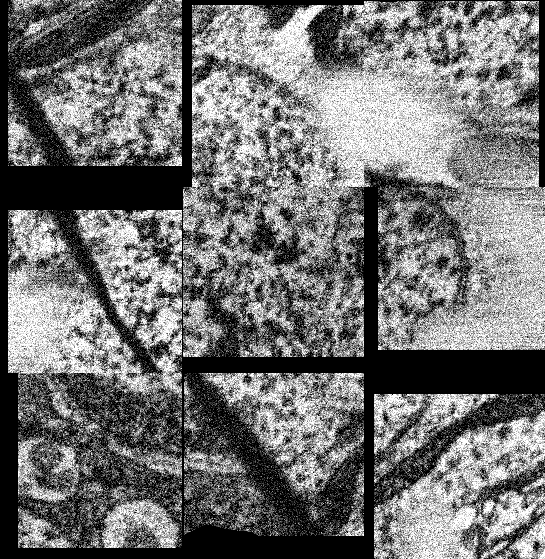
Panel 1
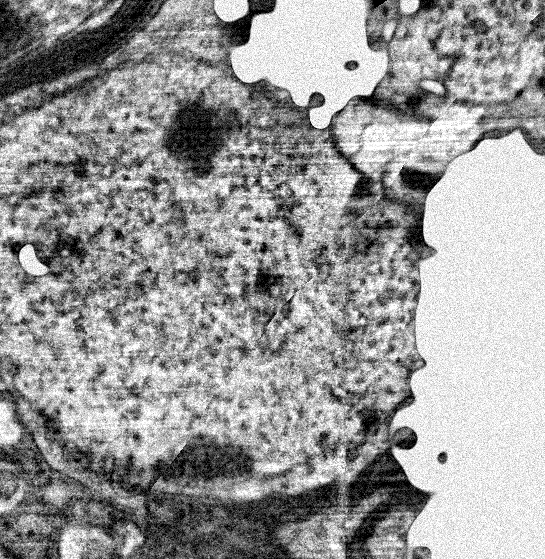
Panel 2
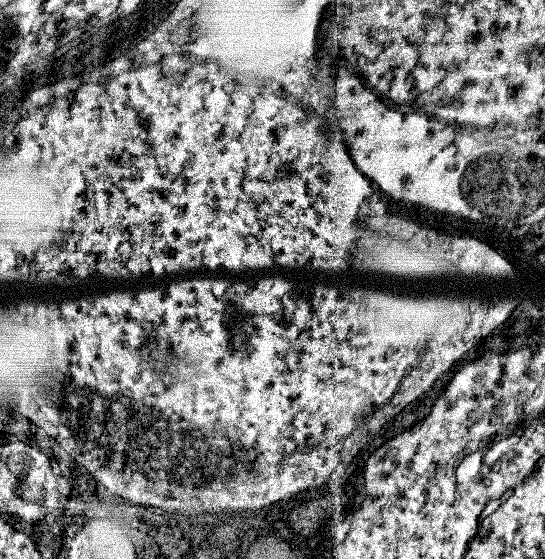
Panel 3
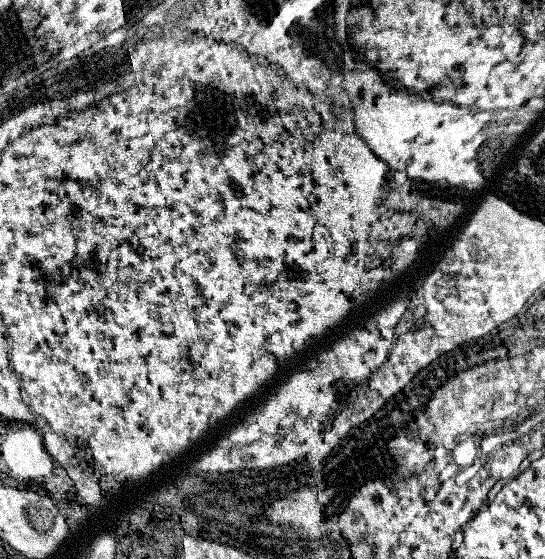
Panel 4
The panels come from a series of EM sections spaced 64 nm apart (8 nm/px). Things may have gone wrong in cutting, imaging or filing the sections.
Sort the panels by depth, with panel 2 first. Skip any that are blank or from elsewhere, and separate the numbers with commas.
2, 4, 1, 3

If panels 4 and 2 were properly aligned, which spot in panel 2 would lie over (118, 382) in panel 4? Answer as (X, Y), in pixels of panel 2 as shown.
(91, 356)

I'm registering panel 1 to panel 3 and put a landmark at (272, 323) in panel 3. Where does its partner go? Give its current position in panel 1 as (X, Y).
(258, 337)

